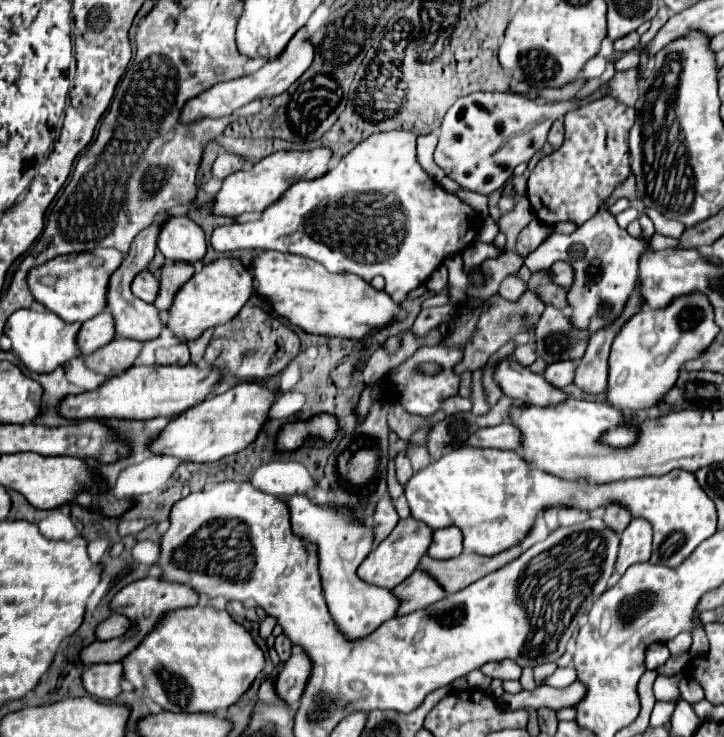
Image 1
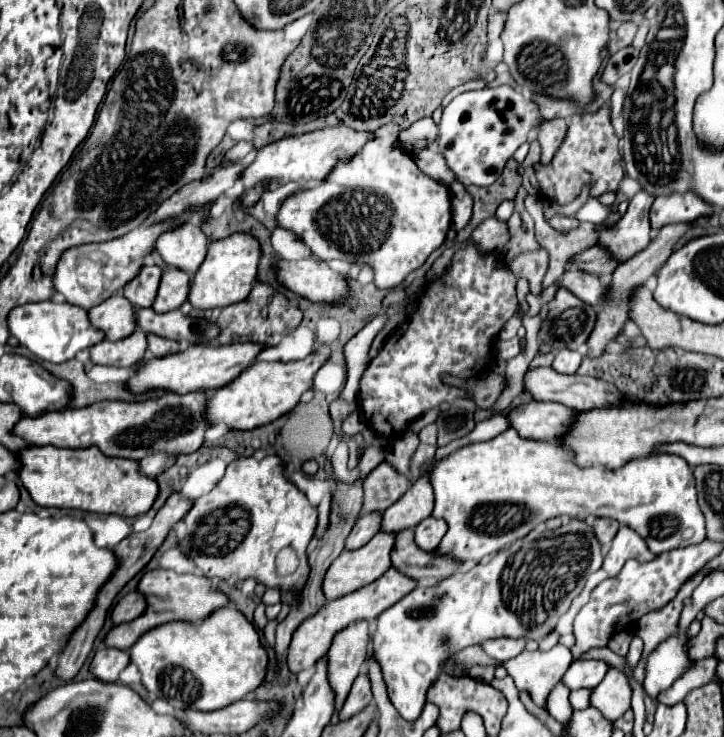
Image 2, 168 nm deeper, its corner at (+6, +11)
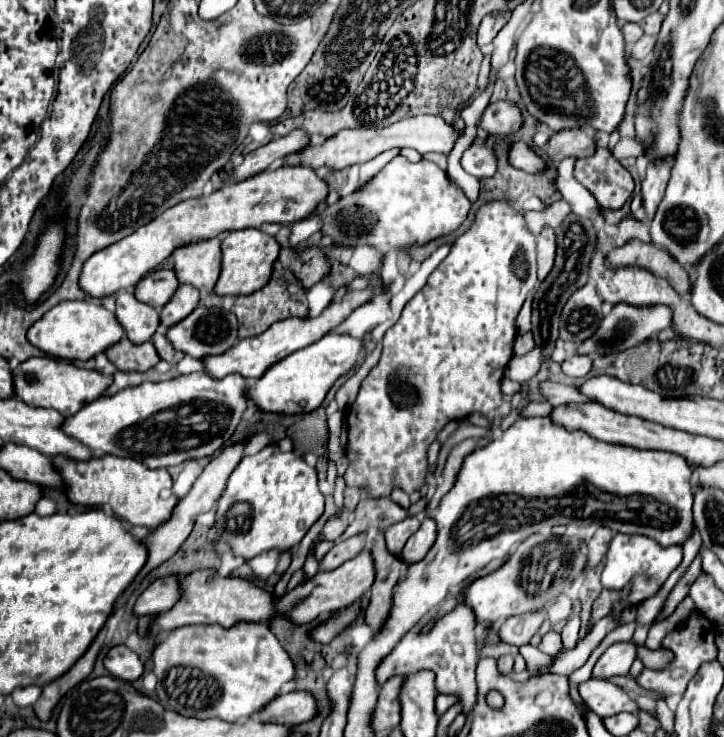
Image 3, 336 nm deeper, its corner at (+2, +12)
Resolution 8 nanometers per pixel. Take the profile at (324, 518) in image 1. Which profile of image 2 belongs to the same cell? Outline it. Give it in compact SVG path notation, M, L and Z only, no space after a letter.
M359 621L339 631L331 643L331 649L327 651L331 689L335 689L335 713L339 711L339 705L343 705L343 701L347 699L355 677L363 669L367 657L367 643L367 623Z

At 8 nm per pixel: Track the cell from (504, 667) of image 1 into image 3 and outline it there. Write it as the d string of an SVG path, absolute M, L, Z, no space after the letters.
M545 610L535 612L531 616L507 618L503 626L499 628L499 640L511 646L525 646L533 638L533 634L539 630L543 618L545 618Z

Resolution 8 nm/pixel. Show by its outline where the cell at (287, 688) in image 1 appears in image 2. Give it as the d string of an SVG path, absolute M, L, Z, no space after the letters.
M391 567L377 581L373 581L373 583L357 589L355 593L339 597L339 601L329 601L327 605L323 605L323 609L319 609L319 613L315 613L307 621L303 621L297 627L297 631L293 633L293 641L291 641L289 653L287 653L289 669L293 673L299 673L299 671L311 667L313 663L319 661L319 657L323 657L329 651L329 645L331 645L335 633L343 631L345 627L349 627L349 625L353 625L357 621L369 621L369 619L379 617L379 613L383 613L385 609L389 609L391 605L395 605L399 599L403 599L413 589L415 589L415 581Z

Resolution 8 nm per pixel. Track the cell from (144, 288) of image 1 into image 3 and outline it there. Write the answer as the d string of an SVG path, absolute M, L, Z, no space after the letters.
M153 270L137 282L135 298L139 302L145 302L145 304L161 310L169 302L169 298L177 290L177 286L179 286L179 280L173 270Z

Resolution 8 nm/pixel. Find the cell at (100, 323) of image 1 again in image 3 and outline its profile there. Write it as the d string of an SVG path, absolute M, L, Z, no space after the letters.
M119 290L115 294L115 298L117 298L115 316L125 330L125 336L133 344L141 344L141 342L149 340L159 328L159 312L155 308L135 300L135 296L131 296L125 290Z

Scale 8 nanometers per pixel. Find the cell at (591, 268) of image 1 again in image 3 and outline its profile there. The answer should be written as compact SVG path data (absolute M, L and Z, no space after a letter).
M669 160L659 162L659 164L649 164L647 176L641 182L643 208L645 208L649 220L655 216L655 210L657 210L657 206L661 204L661 200L665 196L667 180L669 180Z

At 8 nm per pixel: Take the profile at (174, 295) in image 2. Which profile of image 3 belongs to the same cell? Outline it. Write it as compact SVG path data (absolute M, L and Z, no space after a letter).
M181 284L175 290L169 304L165 304L161 308L161 326L169 328L171 324L183 320L197 308L197 304L199 304L199 290L187 286L187 284Z

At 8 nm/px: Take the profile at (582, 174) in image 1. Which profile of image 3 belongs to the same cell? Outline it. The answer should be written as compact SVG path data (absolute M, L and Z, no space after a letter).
M595 148L595 154L577 158L575 178L587 186L601 208L621 208L633 192L631 174L613 158L609 148Z

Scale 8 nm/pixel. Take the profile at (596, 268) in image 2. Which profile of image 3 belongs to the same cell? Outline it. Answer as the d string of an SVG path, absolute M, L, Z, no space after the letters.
M637 238L607 252L605 260L609 268L621 268L621 266L623 268L625 266L645 268L651 274L655 274L657 278L667 280L679 294L685 294L691 284L689 274L679 266L679 262L675 262L675 258L667 250L655 244L645 244Z

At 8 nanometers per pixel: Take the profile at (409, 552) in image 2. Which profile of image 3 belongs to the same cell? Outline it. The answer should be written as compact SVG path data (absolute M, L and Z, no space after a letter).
M407 516L403 522L389 526L385 530L385 540L387 540L387 548L393 556L399 556L399 552L403 550L405 542L409 540L409 536L413 536L417 532L417 518L415 516Z

